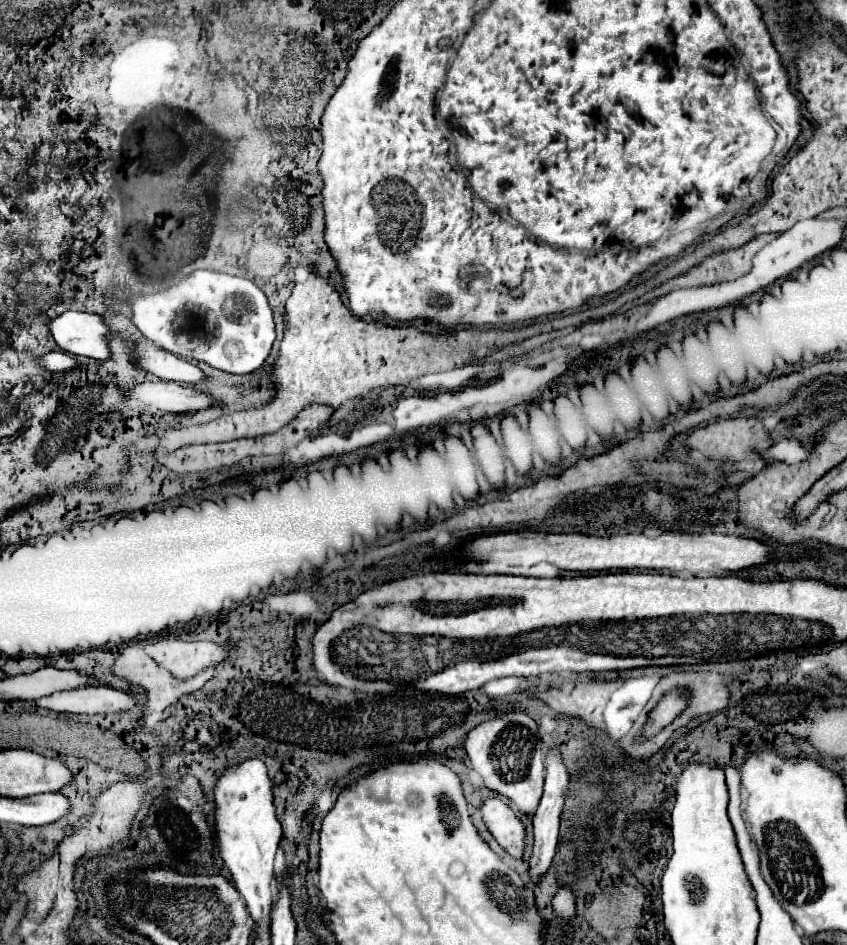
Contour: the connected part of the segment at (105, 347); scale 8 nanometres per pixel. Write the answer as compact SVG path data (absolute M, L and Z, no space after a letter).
M65 311L47 321L47 329L63 351L93 357L97 361L109 361L113 357L113 329L103 315Z

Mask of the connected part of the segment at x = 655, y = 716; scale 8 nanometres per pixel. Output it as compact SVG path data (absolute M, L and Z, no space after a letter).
M671 691L667 693L659 705L651 711L649 715L649 723L645 727L645 735L651 737L655 733L659 733L667 723L671 723L681 711L685 709L685 701L683 701L683 695L681 691Z

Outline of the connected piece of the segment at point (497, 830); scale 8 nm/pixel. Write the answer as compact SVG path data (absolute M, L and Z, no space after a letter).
M487 797L481 805L481 813L487 831L499 843L499 847L513 859L521 859L525 853L527 831L513 809L505 805L499 797Z

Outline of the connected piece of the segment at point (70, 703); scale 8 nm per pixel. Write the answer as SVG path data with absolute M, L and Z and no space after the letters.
M81 687L69 691L55 691L33 701L35 707L59 713L115 713L133 707L133 697L125 691L107 687Z

